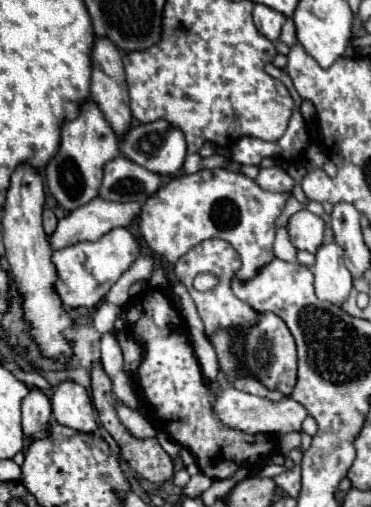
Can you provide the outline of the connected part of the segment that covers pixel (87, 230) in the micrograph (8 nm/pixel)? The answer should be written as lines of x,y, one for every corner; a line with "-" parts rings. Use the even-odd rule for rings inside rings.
96,197
60,219
54,235
50,235
48,241
54,249
80,241
96,241
116,227
128,227
138,215
140,203
112,203

